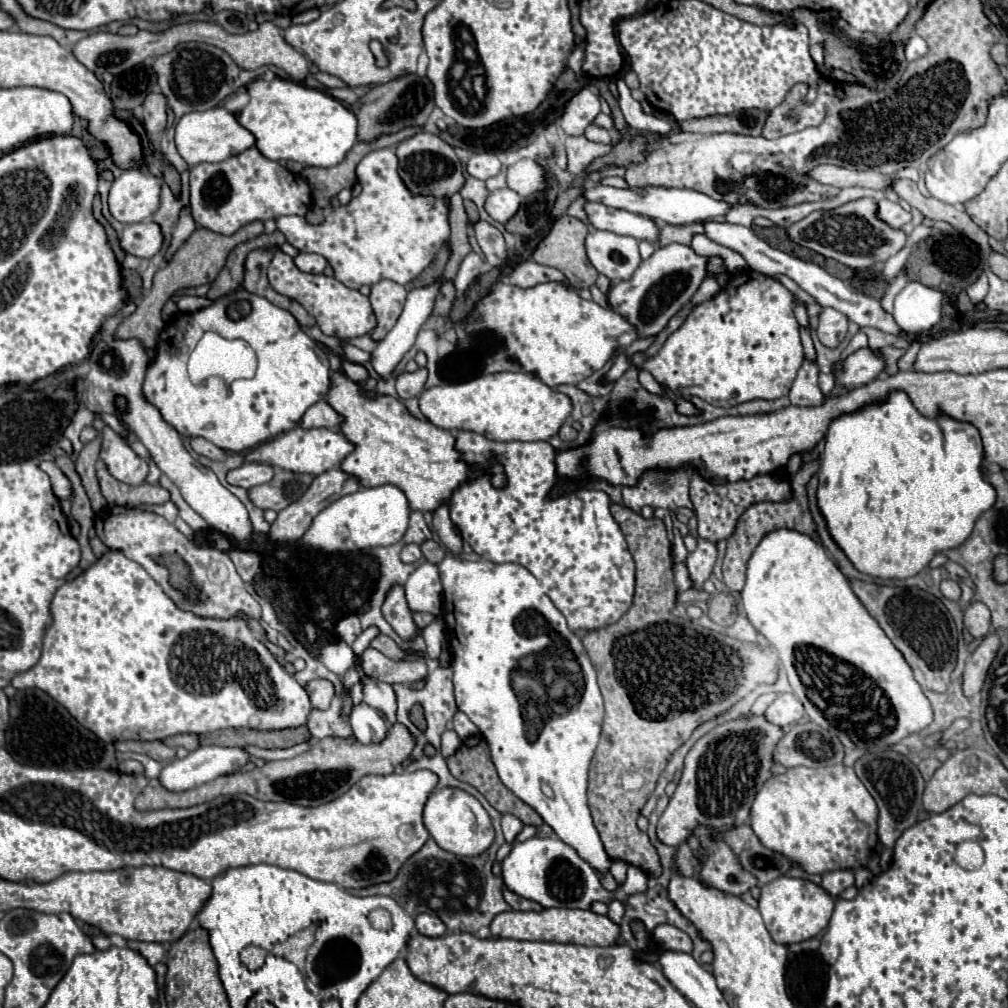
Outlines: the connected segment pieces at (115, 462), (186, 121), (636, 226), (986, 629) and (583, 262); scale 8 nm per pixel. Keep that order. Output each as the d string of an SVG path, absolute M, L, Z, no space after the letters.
M104 427L100 431L100 437L102 437L100 459L108 467L110 475L126 485L142 485L148 475L146 461L140 459L130 449L130 445L110 427Z
M208 109L208 111L192 111L186 113L178 125L176 125L176 147L178 153L182 155L182 159L194 167L200 163L218 163L218 161L226 161L232 155L242 153L244 149L250 149L254 145L254 137L250 131L242 129L242 125L238 125L234 113L230 113L228 109Z
M586 203L586 223L594 229L606 229L618 235L630 235L638 241L654 243L660 235L660 227L642 215L620 211L614 207L606 207L602 203Z
M976 601L964 611L964 627L974 639L982 639L990 633L990 611L984 603Z
M562 215L554 221L550 233L538 243L538 247L532 253L532 259L540 265L548 265L548 267L556 267L558 271L562 271L568 279L568 283L574 289L582 289L582 287L592 287L596 283L598 271L588 265L588 257L586 257L586 249L584 249L584 237L588 233L588 225L584 221L578 221L574 217Z

